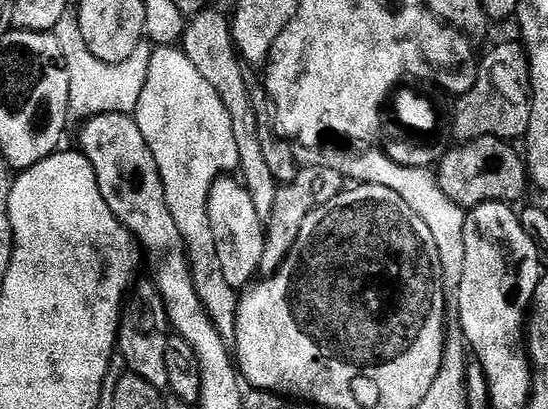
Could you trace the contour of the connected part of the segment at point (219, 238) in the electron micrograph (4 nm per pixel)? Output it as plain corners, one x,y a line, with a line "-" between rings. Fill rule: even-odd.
235,177
219,178
210,188
208,211
210,228
214,231
214,252
226,284
233,288
247,287
260,274
265,228
254,209
254,202
250,200
250,192
246,192
243,182

